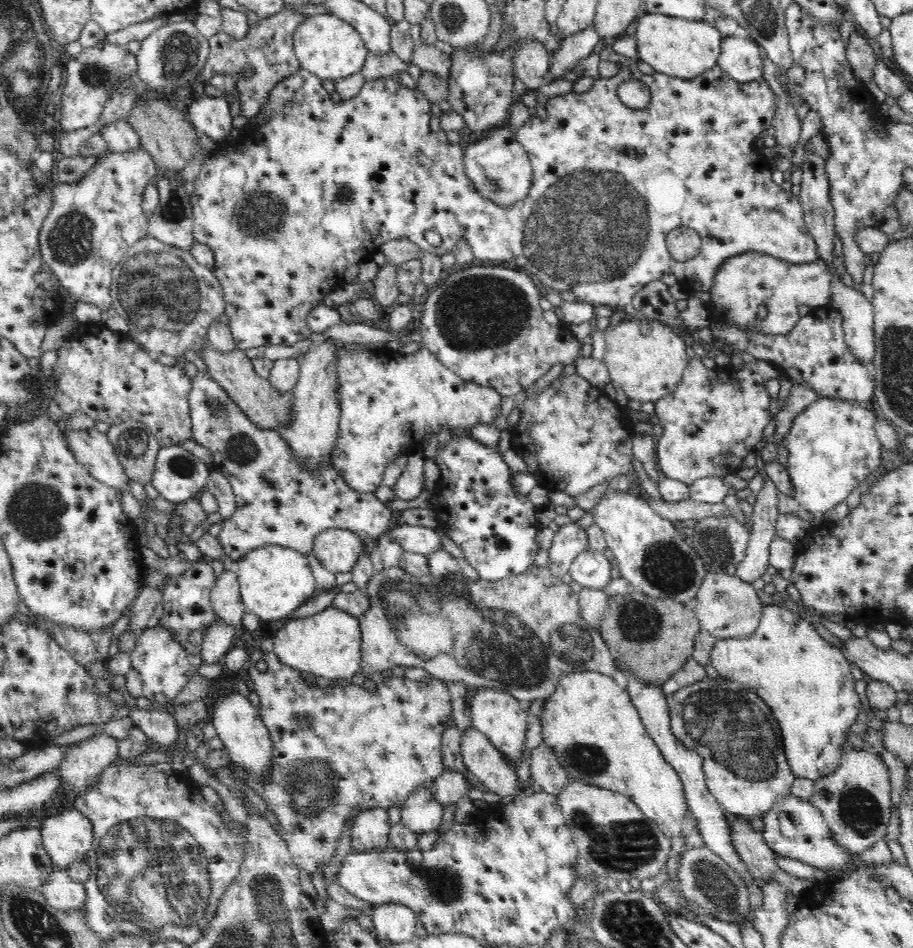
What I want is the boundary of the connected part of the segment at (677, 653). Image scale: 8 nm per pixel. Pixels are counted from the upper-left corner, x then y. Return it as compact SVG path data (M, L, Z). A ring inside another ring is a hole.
M633 590L630 594L610 599L608 607L606 620L599 632L604 641L608 642L617 665L624 662L640 678L646 678L650 683L663 684L692 658L696 637L702 629L691 604L649 598Z

